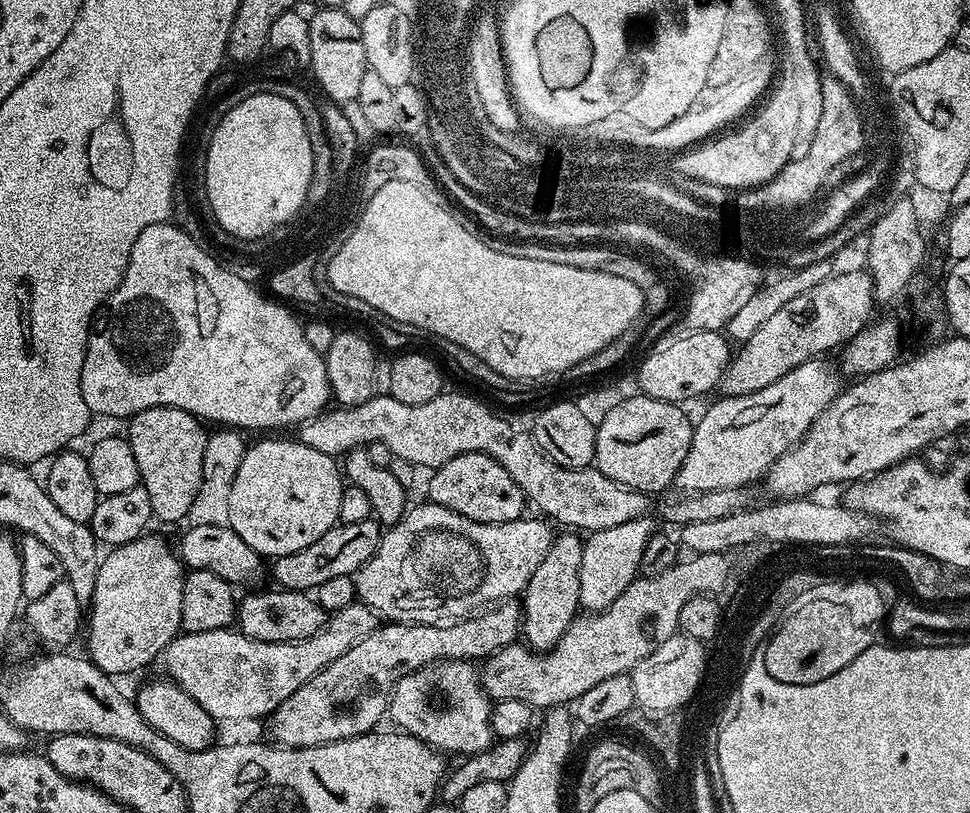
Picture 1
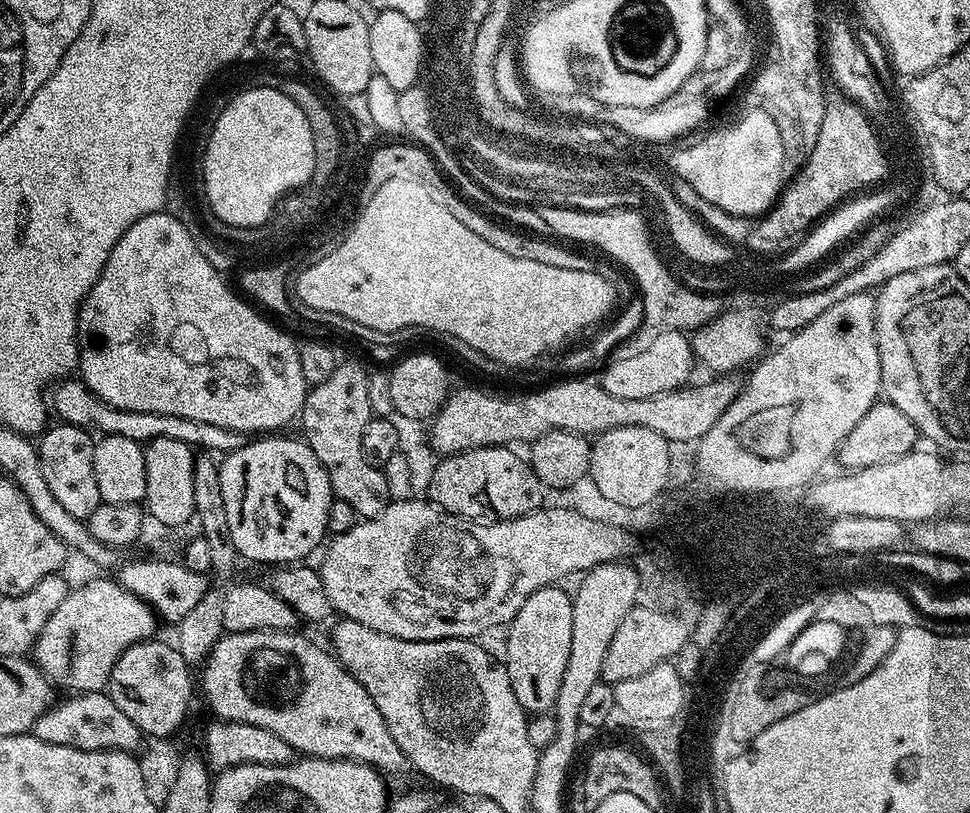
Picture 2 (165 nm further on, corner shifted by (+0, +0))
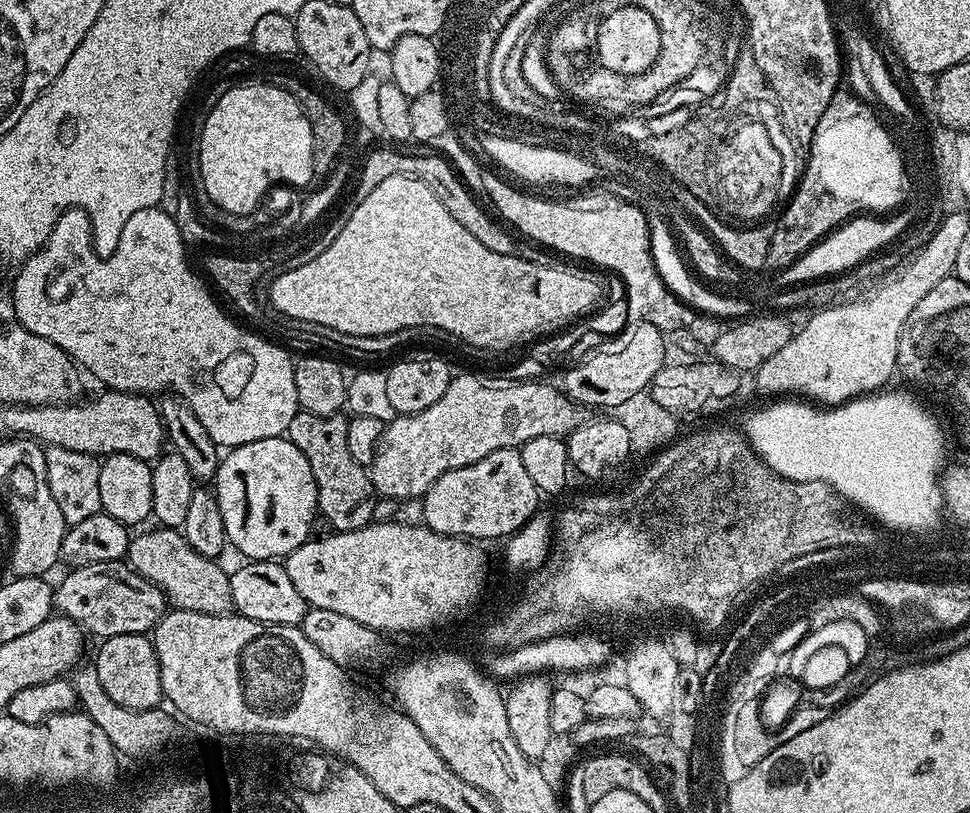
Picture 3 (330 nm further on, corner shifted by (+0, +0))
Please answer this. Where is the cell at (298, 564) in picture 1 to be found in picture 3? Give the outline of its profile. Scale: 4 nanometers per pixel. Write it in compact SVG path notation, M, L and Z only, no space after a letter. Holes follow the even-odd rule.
M124 560L94 562L65 573L60 585L55 585L52 602L59 615L65 620L74 621L85 633L93 632L99 638L148 634L164 616L164 591L132 571Z

